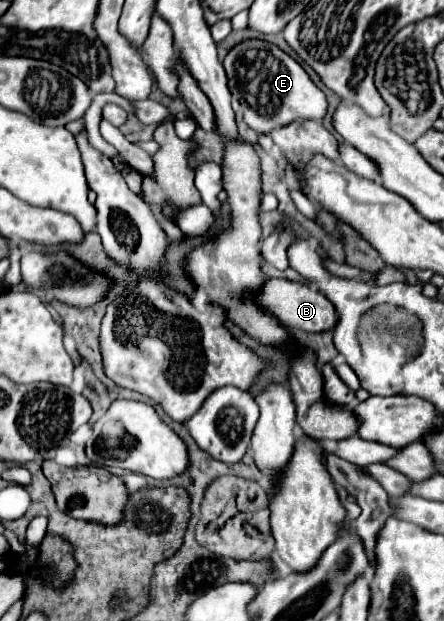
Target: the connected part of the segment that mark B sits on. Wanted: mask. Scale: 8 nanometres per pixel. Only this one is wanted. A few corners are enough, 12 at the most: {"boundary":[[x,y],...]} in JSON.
{"boundary":[[271,278],[261,308],[293,332],[329,332],[337,312],[325,294]]}

